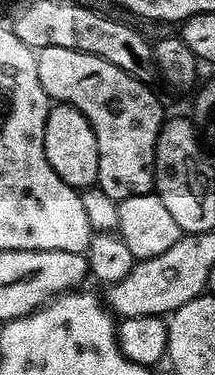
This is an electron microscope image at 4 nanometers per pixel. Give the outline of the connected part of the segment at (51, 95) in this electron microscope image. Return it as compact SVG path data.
M44 48L36 54L36 76L40 76L40 88L44 88L47 99L63 106L76 108L88 120L92 132L96 136L98 149L98 181L96 186L107 196L112 196L116 203L128 200L128 196L144 196L154 189L154 156L156 140L160 136L160 128L164 121L162 102L150 91L145 82L136 80L124 72L124 68L116 68L116 64L108 64L95 54L85 54L72 48Z

